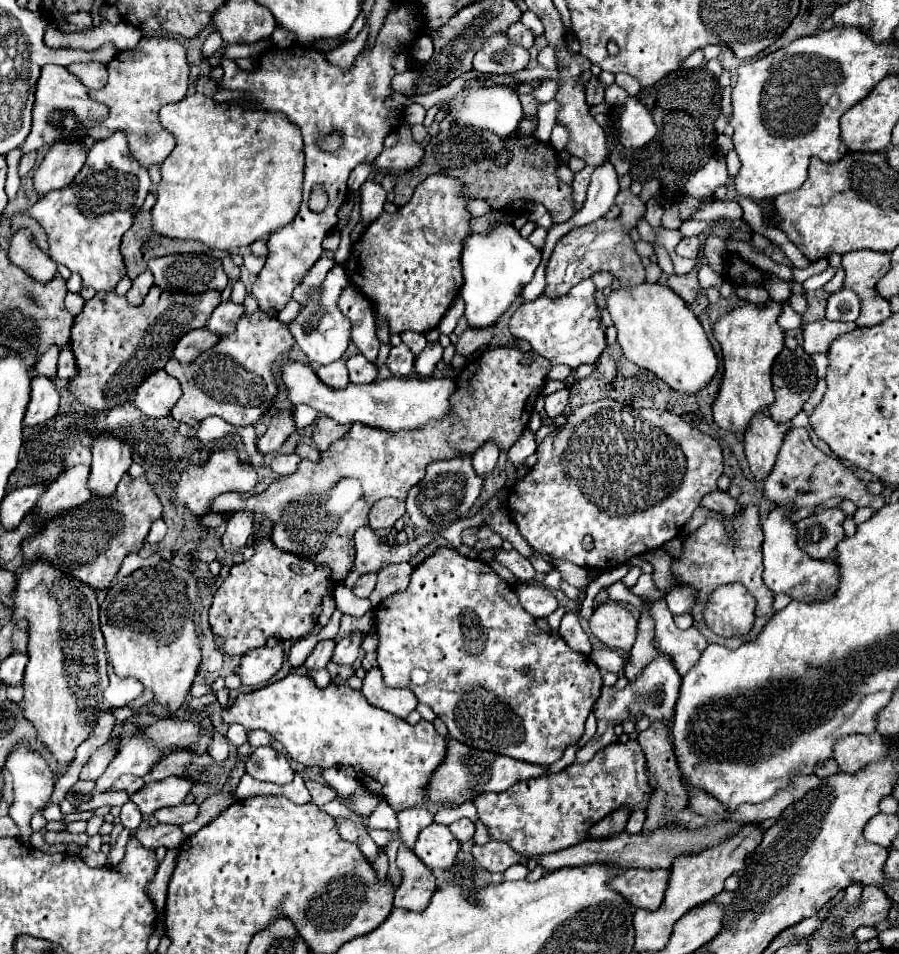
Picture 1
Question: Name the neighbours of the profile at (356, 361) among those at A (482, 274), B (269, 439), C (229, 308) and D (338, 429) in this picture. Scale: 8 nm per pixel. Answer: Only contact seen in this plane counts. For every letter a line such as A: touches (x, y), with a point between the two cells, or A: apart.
A: apart
B: apart
C: apart
D: apart

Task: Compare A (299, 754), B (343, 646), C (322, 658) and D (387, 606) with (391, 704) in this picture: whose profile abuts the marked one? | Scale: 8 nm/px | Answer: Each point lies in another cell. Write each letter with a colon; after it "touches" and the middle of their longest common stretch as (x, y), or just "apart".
A: touches (379, 707)
B: apart
C: apart
D: touches (396, 687)

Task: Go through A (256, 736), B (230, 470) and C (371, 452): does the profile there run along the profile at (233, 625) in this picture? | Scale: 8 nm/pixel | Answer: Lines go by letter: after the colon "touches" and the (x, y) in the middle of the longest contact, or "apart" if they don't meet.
A: apart
B: apart
C: touches (303, 557)

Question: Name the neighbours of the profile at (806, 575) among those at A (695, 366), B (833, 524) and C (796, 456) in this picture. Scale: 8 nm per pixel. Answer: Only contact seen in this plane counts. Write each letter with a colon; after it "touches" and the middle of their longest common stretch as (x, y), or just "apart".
A: apart
B: touches (804, 551)
C: touches (785, 505)

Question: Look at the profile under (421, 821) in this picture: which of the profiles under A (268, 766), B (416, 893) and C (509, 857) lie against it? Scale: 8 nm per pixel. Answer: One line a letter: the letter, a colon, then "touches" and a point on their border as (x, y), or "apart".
A: apart
B: touches (406, 846)
C: apart

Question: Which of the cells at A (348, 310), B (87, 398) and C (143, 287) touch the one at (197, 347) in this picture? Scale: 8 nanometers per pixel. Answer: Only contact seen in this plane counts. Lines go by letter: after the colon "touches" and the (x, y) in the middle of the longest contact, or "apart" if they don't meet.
A: apart
B: touches (182, 336)
C: apart

